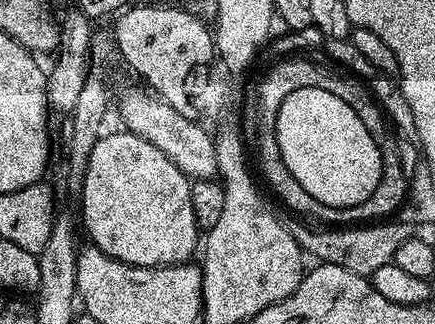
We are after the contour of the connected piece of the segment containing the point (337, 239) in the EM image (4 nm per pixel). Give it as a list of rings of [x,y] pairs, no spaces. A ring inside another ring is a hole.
[[[374,221],[368,225],[337,225],[332,229],[316,231],[313,227],[304,227],[301,223],[288,224],[291,237],[301,246],[302,252],[314,255],[314,260],[323,263],[334,263],[343,269],[351,269],[351,273],[359,273],[372,277],[375,269],[383,269],[383,265],[392,263],[395,249],[403,245],[403,241],[411,238],[408,225],[393,223],[397,221]]]

